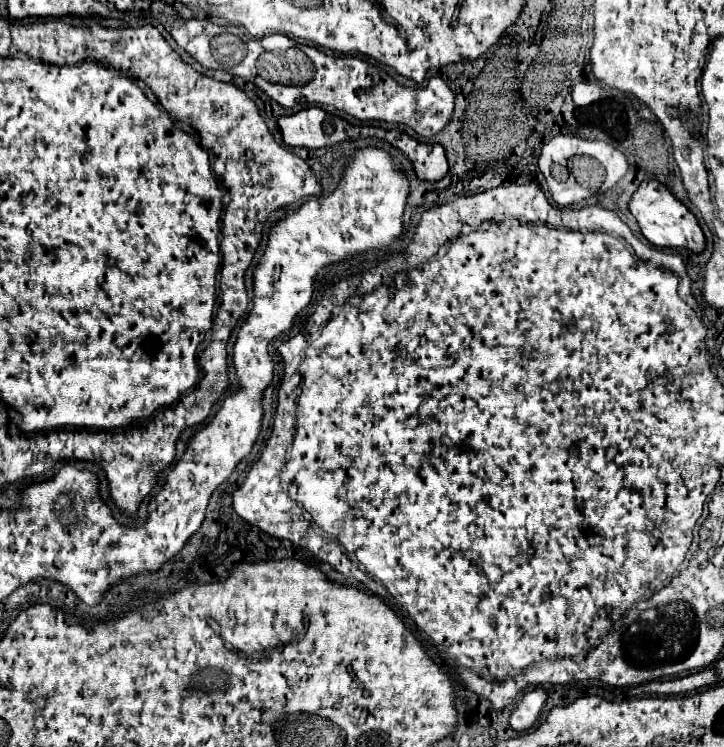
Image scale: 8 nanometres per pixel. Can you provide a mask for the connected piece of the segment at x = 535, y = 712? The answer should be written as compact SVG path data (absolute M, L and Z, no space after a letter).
M540 687L528 691L522 697L522 701L516 705L516 709L512 711L512 715L510 715L510 727L514 731L528 731L534 725L534 721L538 719L540 711L542 711L542 707L546 703L546 699L548 699L548 695Z

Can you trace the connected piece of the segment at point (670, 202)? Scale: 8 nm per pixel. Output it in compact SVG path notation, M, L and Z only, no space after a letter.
M642 181L630 201L630 213L636 217L642 235L656 247L686 247L694 253L704 249L704 233L690 209L674 197L674 193L658 181Z

